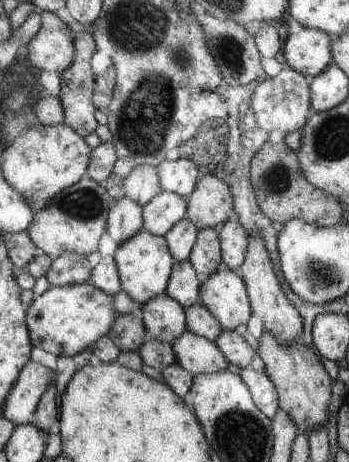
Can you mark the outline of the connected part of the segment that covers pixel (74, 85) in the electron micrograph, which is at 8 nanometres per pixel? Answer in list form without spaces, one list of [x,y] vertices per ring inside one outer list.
[[[83,33],[74,37],[74,59],[71,66],[63,71],[61,75],[61,93],[59,95],[64,112],[64,125],[71,127],[80,137],[85,138],[87,135],[97,130],[98,122],[95,119],[96,108],[93,106],[92,98],[96,89],[96,81],[90,65],[92,55],[96,52],[96,42],[91,33]]]

